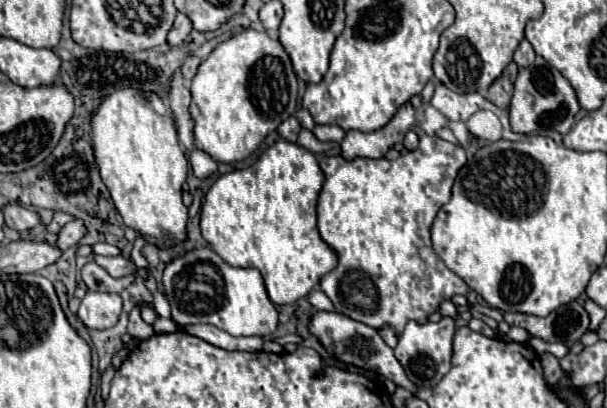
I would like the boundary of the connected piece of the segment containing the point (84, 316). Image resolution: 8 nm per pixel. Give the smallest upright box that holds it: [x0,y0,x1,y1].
[78,292,122,330]

